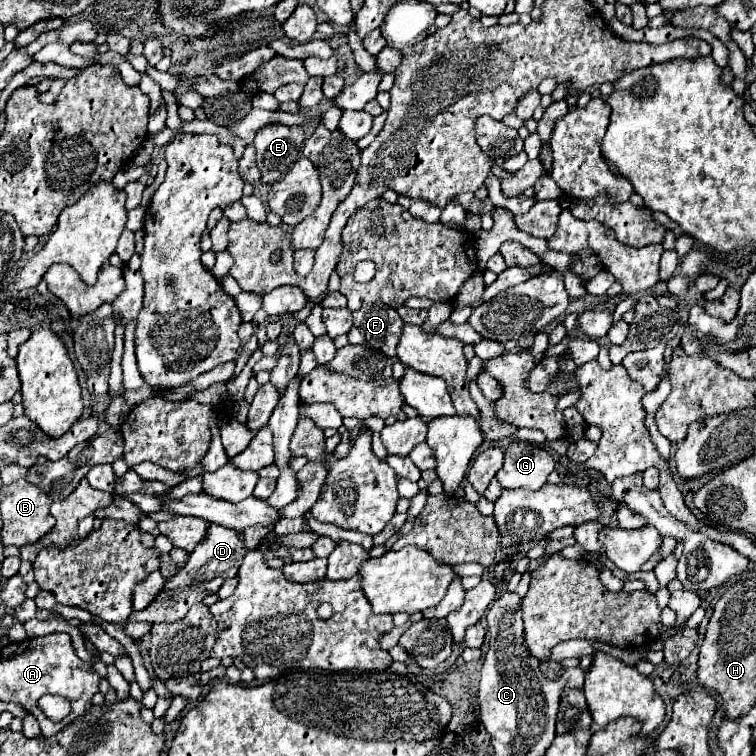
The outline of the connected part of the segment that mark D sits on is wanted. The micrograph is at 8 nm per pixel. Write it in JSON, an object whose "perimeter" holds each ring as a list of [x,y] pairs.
{"perimeter":[[[209,523],[207,531],[211,531],[209,535],[205,535],[205,539],[199,543],[199,547],[195,547],[195,551],[191,553],[187,565],[183,569],[179,569],[177,575],[169,577],[163,591],[157,595],[157,599],[143,611],[133,611],[130,621],[147,621],[151,625],[155,623],[173,623],[173,621],[179,621],[187,615],[187,611],[203,601],[207,595],[213,595],[219,591],[221,583],[229,577],[235,577],[241,563],[243,563],[243,557],[247,553],[247,547],[243,545],[243,535],[239,531],[231,531],[227,527],[221,527],[221,525],[215,525],[215,523]]]}

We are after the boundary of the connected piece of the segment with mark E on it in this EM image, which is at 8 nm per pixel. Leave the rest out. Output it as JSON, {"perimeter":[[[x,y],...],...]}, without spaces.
{"perimeter":[[[267,123],[255,137],[257,167],[265,183],[279,181],[299,159],[305,141],[303,127]]]}

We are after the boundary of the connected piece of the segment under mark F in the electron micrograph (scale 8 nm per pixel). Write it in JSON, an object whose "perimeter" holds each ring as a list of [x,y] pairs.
{"perimeter":[[[383,303],[363,305],[353,313],[353,329],[347,333],[351,345],[365,345],[395,357],[403,321],[397,311]]]}

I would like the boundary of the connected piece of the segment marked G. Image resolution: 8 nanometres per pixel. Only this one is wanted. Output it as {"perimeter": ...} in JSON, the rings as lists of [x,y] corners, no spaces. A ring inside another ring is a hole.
{"perimeter":[[[511,441],[505,447],[505,463],[497,473],[503,489],[533,489],[539,491],[549,473],[555,469],[555,459],[541,447],[529,441]]]}

